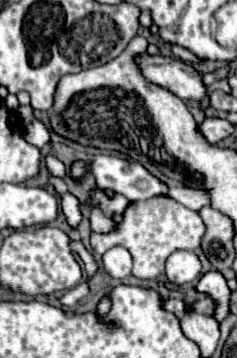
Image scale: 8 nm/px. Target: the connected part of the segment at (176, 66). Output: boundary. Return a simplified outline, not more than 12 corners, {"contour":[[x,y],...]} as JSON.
{"contour":[[147,54],[137,64],[149,82],[181,100],[207,94],[203,76],[179,58]]}

